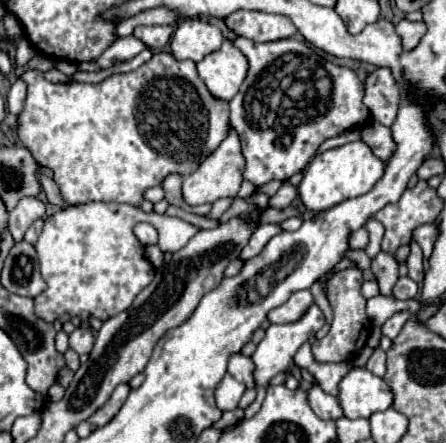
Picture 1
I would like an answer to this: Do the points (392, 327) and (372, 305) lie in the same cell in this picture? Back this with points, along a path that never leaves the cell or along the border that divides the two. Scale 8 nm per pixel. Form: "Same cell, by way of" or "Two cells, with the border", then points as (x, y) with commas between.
Two cells, with the border (381, 328), (392, 315), (400, 311), (408, 310), (413, 314)

